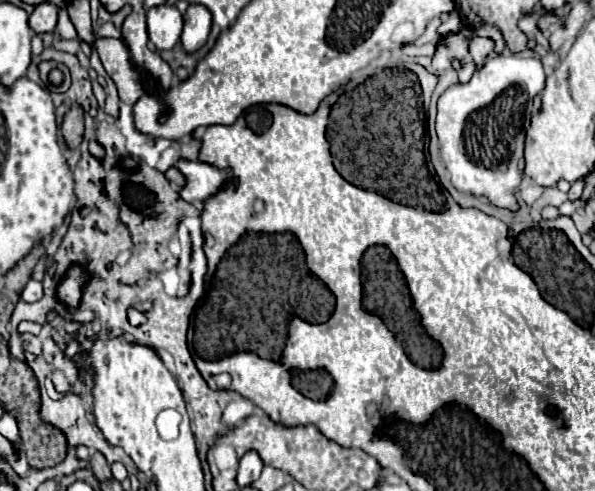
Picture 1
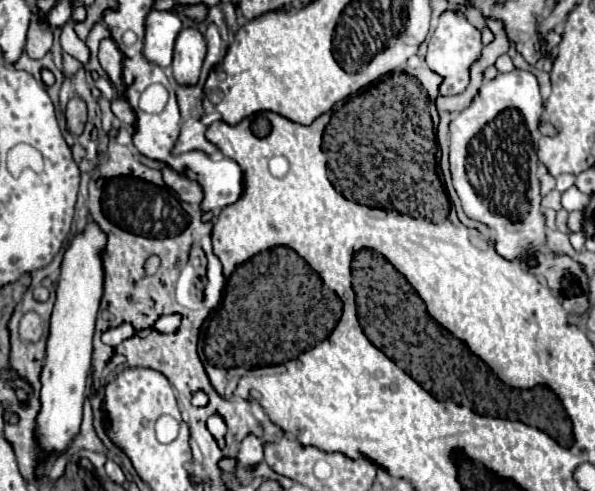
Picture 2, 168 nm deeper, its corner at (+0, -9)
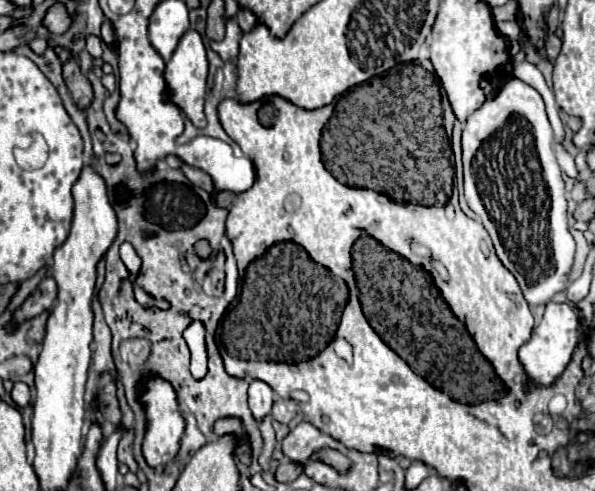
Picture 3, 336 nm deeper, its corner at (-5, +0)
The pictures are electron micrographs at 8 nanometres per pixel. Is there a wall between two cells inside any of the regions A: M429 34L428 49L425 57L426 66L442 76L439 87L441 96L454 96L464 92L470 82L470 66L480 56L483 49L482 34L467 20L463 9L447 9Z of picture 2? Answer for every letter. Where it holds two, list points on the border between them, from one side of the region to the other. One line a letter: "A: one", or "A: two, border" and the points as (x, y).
A: one

